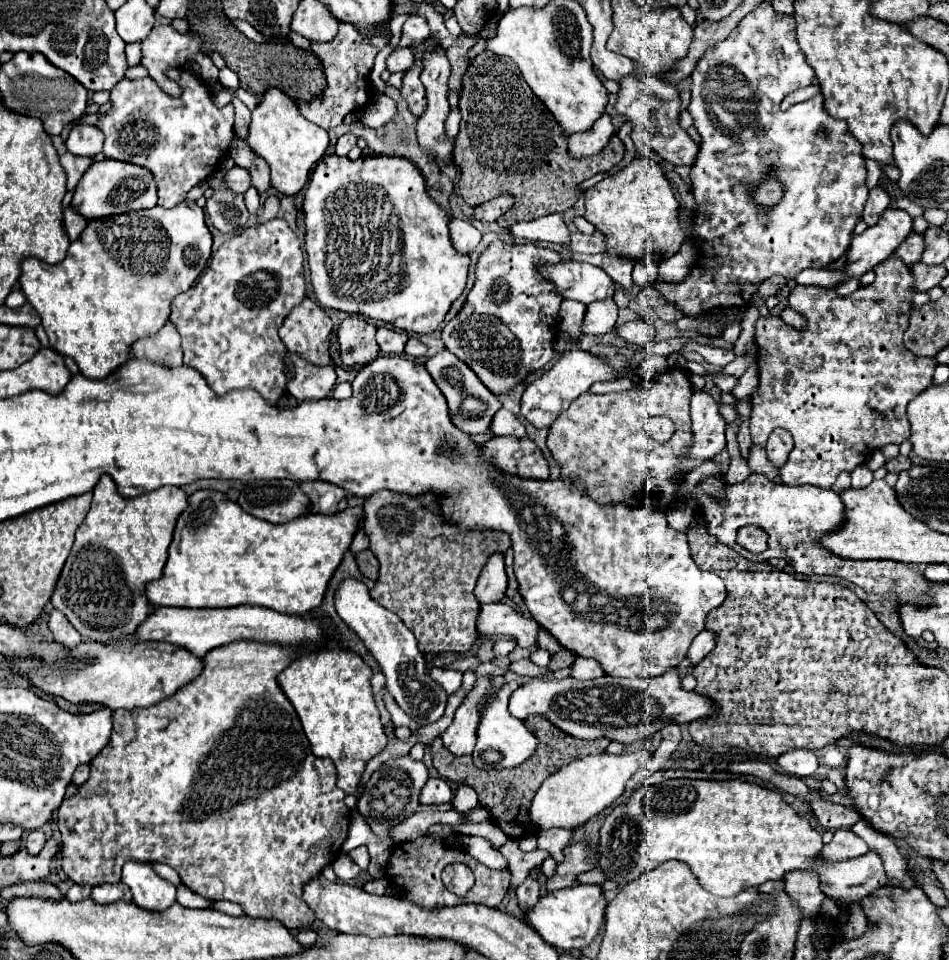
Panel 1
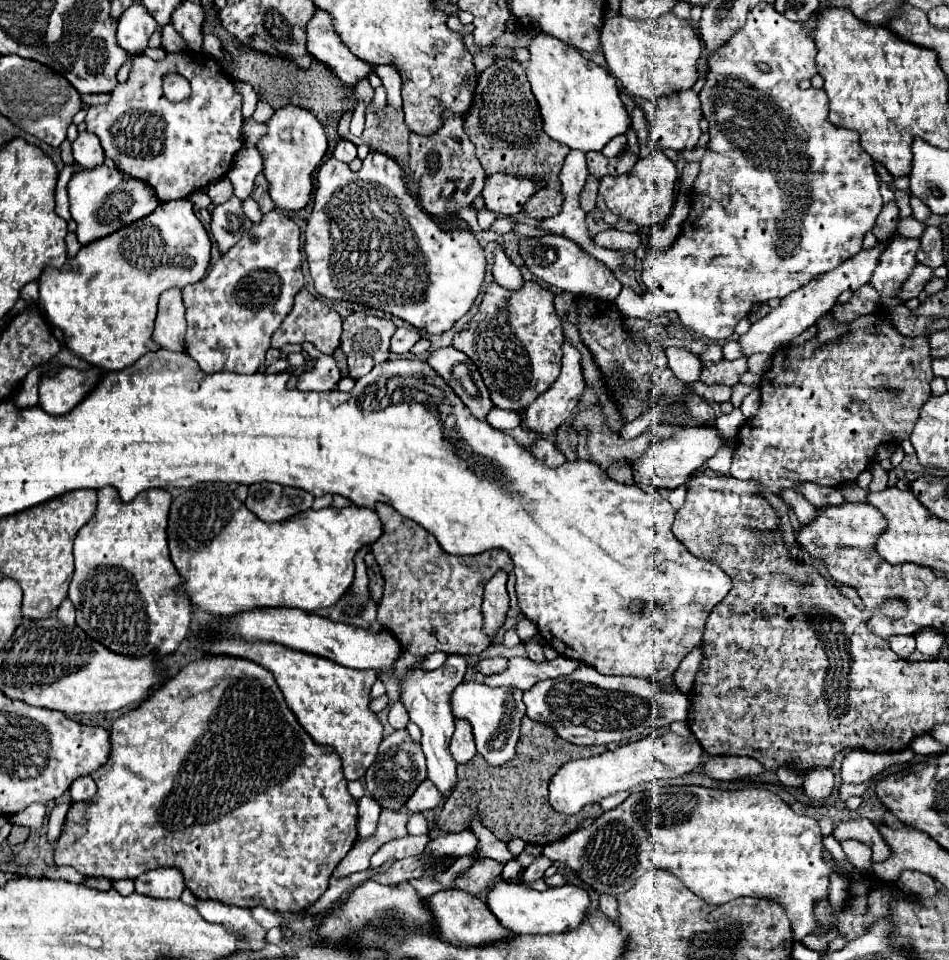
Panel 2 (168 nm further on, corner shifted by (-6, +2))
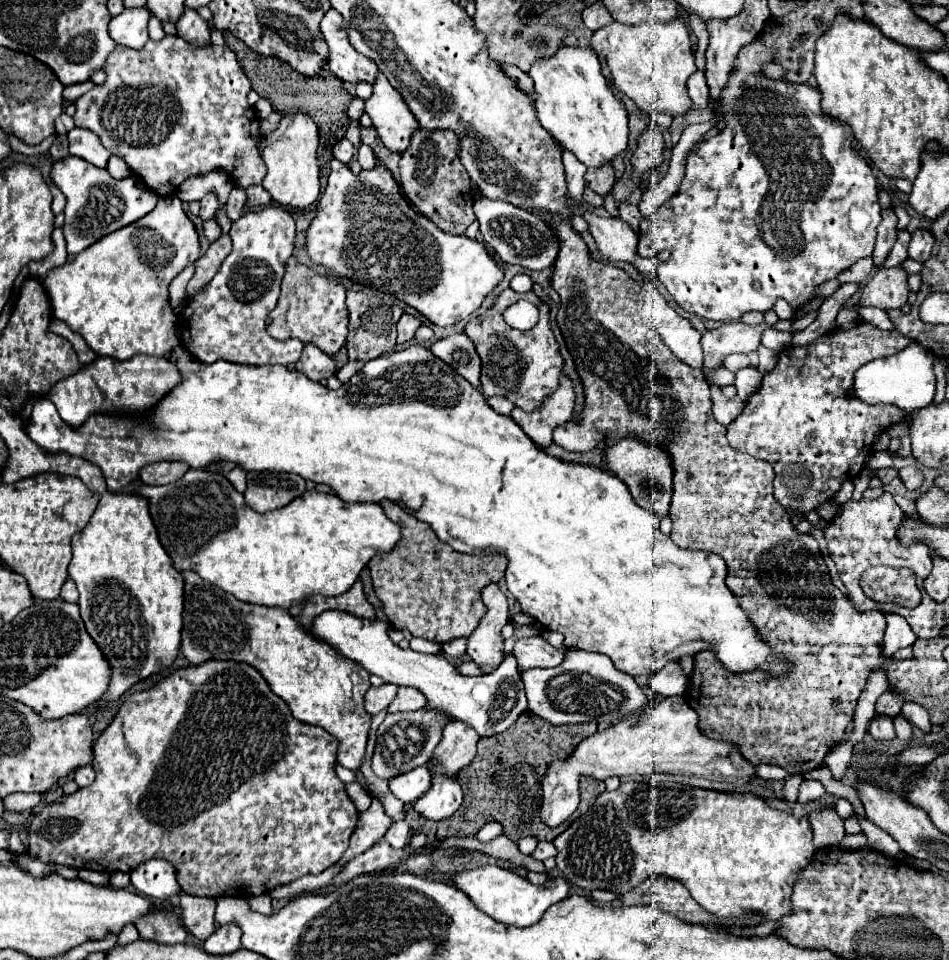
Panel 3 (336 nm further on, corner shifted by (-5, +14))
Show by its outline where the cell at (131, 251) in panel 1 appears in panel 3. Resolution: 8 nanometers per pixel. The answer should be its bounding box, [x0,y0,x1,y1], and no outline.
[43,196,199,360]

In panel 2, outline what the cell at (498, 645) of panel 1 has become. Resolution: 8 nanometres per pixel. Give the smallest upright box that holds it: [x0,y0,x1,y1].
[516,620,538,642]

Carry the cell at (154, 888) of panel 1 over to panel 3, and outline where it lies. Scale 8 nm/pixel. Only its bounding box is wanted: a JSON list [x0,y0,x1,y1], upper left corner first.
[131,858,181,900]

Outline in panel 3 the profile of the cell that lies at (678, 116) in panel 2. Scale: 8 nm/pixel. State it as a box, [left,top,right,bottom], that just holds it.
[687,70,709,110]

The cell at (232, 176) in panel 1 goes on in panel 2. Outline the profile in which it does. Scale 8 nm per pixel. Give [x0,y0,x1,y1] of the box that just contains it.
[208,176,234,204]

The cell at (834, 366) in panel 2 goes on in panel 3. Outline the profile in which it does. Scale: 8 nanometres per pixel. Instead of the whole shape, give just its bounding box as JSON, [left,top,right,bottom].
[727,324,913,514]

